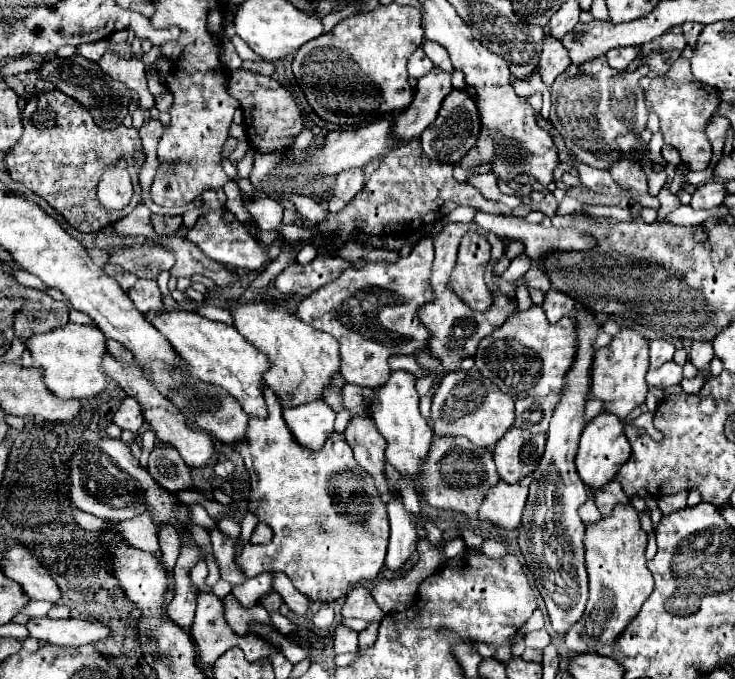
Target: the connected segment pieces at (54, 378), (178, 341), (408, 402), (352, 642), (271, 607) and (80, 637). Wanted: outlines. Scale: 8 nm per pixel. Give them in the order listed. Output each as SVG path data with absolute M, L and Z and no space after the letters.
M67 323L67 327L57 327L57 331L47 331L45 335L33 335L25 339L25 349L35 363L45 371L45 385L53 395L61 399L85 399L95 397L109 387L109 377L101 369L101 357L107 351L105 335L91 325Z
M161 311L161 313L145 313L145 319L173 343L173 349L189 363L189 371L193 371L193 377L199 377L209 383L217 383L223 389L227 389L243 407L247 415L255 417L267 417L267 405L263 399L261 383L263 383L263 371L269 369L267 357L259 353L253 345L249 345L231 325L205 319L197 313L187 311Z
M391 371L389 379L381 385L381 387L375 387L377 391L377 403L373 403L373 421L375 421L375 427L377 431L387 439L387 451L385 451L385 457L387 461L397 467L397 471L401 471L401 477L411 477L411 479L417 479L419 471L421 471L421 459L427 455L429 451L429 445L433 441L433 431L431 427L427 425L427 421L423 419L423 415L419 413L419 395L415 391L415 379L411 373L407 371Z
M339 625L333 635L333 649L335 653L353 653L357 651L357 631Z
M267 593L267 595L261 595L261 597L255 601L255 605L261 605L261 607L265 607L269 613L273 613L273 611L279 611L279 607L283 605L283 599L281 599L279 593Z
M49 617L31 619L27 621L27 629L29 635L39 641L47 641L53 645L69 645L69 647L81 647L109 635L107 625L99 621L85 621L75 617L59 619L59 621L53 621Z

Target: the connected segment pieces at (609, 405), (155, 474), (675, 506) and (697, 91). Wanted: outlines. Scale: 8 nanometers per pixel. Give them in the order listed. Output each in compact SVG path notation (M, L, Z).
M623 327L607 347L599 349L593 359L593 373L591 373L591 397L599 397L605 401L605 411L625 419L635 407L645 401L647 395L647 381L645 373L649 369L649 341L627 327Z
M159 445L151 451L149 473L161 487L165 487L171 493L181 489L191 489L193 485L189 467L181 459L181 455L177 455L177 449L169 445Z
M681 491L681 493L677 493L677 495L661 497L661 499L657 501L657 505L659 505L659 511L661 511L663 517L669 515L669 513L673 513L673 511L681 511L681 507L687 505L687 493Z
M681 57L675 61L675 65L671 65L665 77L655 77L645 99L647 99L647 109L655 111L661 119L661 133L665 143L679 149L681 159L689 165L691 171L701 171L711 161L711 141L705 137L705 123L717 109L719 97L715 89L711 91L701 89L693 79L691 67L683 63L687 61Z

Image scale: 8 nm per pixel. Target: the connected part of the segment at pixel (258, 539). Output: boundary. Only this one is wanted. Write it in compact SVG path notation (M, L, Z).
M259 523L251 535L251 543L257 543L257 545L265 545L271 541L271 529L265 525L265 523Z

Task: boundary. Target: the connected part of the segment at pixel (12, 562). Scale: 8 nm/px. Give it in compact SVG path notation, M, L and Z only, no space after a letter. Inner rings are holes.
M25 547L7 549L7 557L1 565L3 573L17 581L29 599L41 599L49 603L61 603L61 591L49 571L39 563L39 559Z

